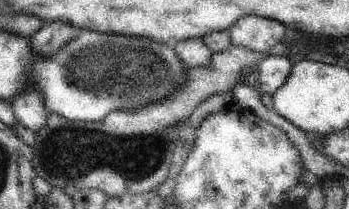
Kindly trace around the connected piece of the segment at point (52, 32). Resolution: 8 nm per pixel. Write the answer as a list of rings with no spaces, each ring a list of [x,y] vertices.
[[[54,20],[50,24],[44,24],[44,28],[34,34],[32,50],[40,56],[54,56],[56,52],[62,50],[62,46],[70,42],[70,38],[76,38],[76,36],[78,32],[74,26],[70,26],[64,20],[62,22]]]

